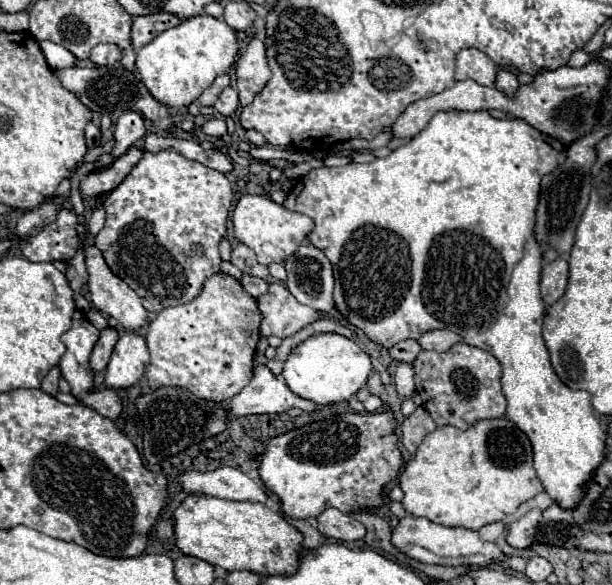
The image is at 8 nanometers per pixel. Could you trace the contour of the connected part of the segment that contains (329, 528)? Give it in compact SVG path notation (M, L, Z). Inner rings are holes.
M328 508L318 516L318 530L328 536L342 542L356 542L362 540L366 534L366 528L354 520L350 514L344 514L336 508Z

